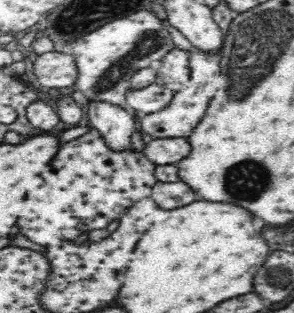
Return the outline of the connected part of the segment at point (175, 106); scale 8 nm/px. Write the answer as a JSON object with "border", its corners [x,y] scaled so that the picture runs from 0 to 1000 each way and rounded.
{"border":[[[653,157],[643,185],[646,208],[646,262],[643,278],[599,291],[588,300],[588,316],[568,342],[524,355],[510,364],[476,371],[480,412],[486,425],[514,431],[524,444],[554,441],[636,441],[660,419],[670,396],[690,380],[704,335],[718,323],[718,310],[738,297],[738,259],[755,240],[752,182],[755,163],[728,173],[704,173],[690,163]]]}

